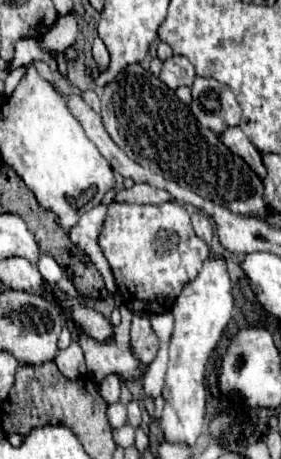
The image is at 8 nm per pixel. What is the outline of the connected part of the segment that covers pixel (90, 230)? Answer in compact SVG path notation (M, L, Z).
M99 204L93 210L85 212L85 216L81 216L81 220L77 222L77 226L69 230L69 238L97 266L97 270L101 272L101 276L105 280L105 286L107 286L109 294L115 294L117 292L115 278L113 278L111 266L109 266L109 262L107 262L101 246L99 246L99 234L103 230L105 216L107 216L107 204Z

